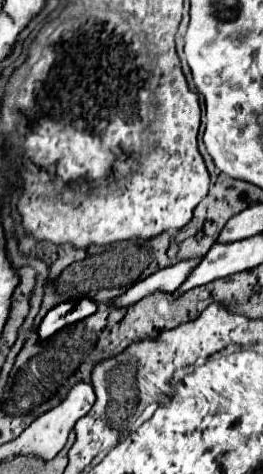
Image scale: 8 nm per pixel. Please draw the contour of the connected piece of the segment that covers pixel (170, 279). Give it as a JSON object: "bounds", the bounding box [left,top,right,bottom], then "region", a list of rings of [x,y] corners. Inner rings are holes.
{"bounds":[114,257,202,307],"region":[[[202,257],[184,259],[184,261],[176,263],[176,265],[170,265],[170,267],[162,269],[162,271],[156,271],[154,275],[150,275],[148,279],[136,283],[124,295],[120,295],[120,299],[116,299],[116,303],[114,303],[114,307],[128,307],[128,305],[136,303],[138,299],[142,299],[144,295],[150,295],[154,291],[174,293],[190,277],[190,273],[198,267],[200,261],[202,261]]]}

